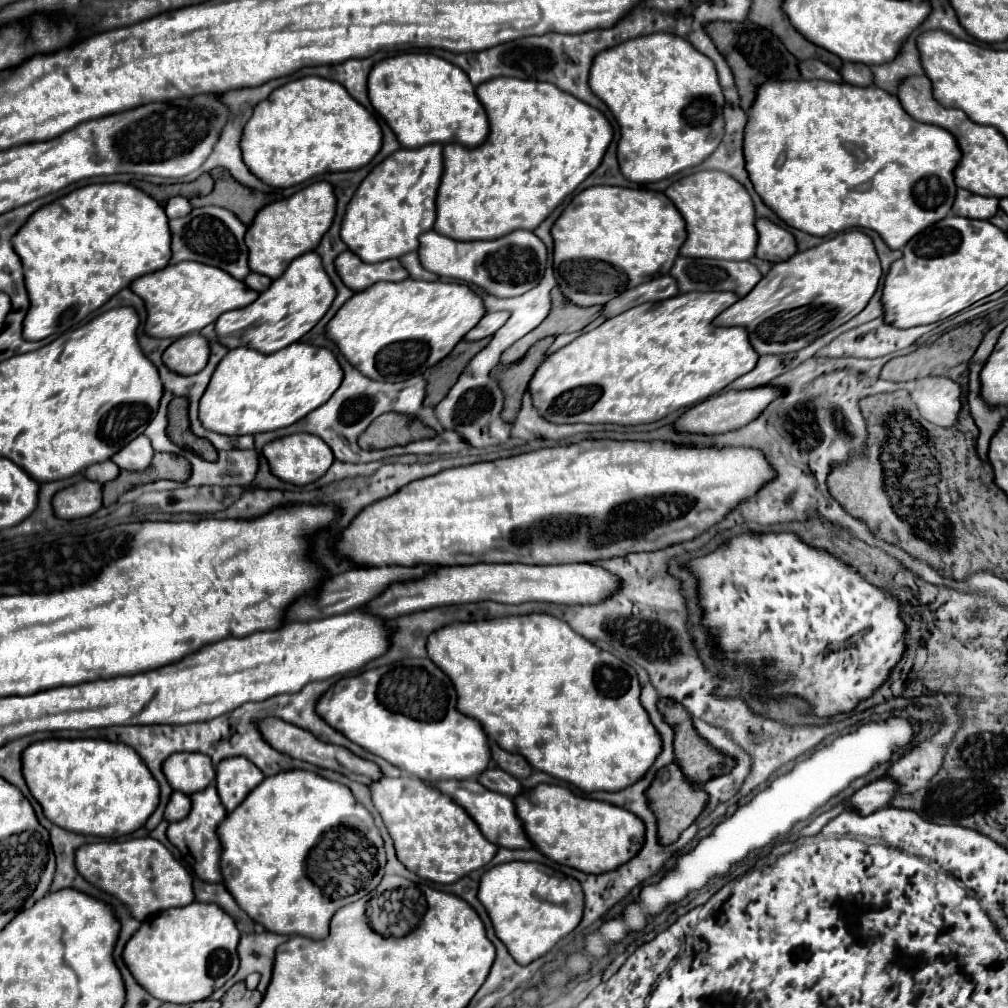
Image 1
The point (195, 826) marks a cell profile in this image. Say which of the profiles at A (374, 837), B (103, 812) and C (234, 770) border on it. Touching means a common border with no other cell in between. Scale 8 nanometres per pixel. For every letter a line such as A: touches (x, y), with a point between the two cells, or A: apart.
A: touches (221, 848)
B: apart
C: touches (219, 798)

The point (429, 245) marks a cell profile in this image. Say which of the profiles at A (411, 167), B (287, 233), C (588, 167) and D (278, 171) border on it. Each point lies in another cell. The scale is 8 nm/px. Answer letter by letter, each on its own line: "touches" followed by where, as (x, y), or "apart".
A: touches (420, 237)
B: apart
C: touches (480, 239)
D: apart

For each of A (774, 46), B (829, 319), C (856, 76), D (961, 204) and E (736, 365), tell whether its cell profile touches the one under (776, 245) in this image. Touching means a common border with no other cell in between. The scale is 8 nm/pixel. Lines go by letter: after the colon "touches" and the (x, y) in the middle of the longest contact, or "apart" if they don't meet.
A: apart
B: touches (786, 259)
C: apart
D: apart
E: apart

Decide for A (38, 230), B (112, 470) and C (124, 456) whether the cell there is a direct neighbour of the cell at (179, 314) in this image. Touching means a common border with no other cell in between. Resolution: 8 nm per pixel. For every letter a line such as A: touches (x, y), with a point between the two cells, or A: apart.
A: touches (148, 273)
B: apart
C: apart

